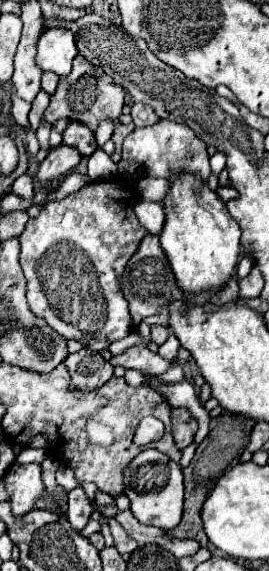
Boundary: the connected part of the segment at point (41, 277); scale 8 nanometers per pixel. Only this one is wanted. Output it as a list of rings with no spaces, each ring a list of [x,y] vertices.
[[[104,179],[90,181],[80,191],[54,201],[44,203],[36,219],[26,223],[24,233],[20,235],[20,265],[28,281],[28,305],[36,317],[42,317],[56,333],[64,339],[74,339],[82,343],[96,341],[120,341],[132,331],[132,319],[128,313],[128,303],[120,293],[118,277],[128,263],[128,257],[136,251],[136,245],[148,233],[138,217],[134,215],[134,205],[138,199],[136,189],[124,183],[126,179]]]

